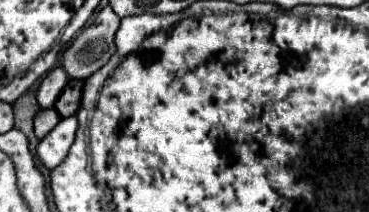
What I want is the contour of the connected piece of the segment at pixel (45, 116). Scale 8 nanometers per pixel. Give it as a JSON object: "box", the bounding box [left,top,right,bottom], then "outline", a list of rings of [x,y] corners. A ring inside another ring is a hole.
{"box":[35,110,61,138],"outline":[[[39,110],[39,114],[35,116],[35,134],[37,138],[47,136],[57,124],[59,124],[61,116],[55,110]]]}

